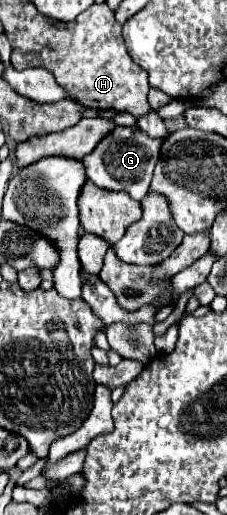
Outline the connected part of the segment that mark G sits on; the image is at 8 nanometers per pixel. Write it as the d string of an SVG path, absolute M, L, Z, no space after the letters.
M138 125L114 127L114 131L102 137L98 147L94 147L94 151L82 159L82 163L94 185L110 191L126 191L132 199L142 199L150 189L150 179L158 163L158 147L162 147L162 143L164 139L150 139Z

